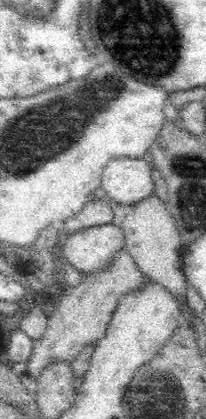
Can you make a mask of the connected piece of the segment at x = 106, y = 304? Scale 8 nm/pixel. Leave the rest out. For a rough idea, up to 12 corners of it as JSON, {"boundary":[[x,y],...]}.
{"boundary":[[128,251],[48,299],[23,375],[70,366],[144,284]]}

